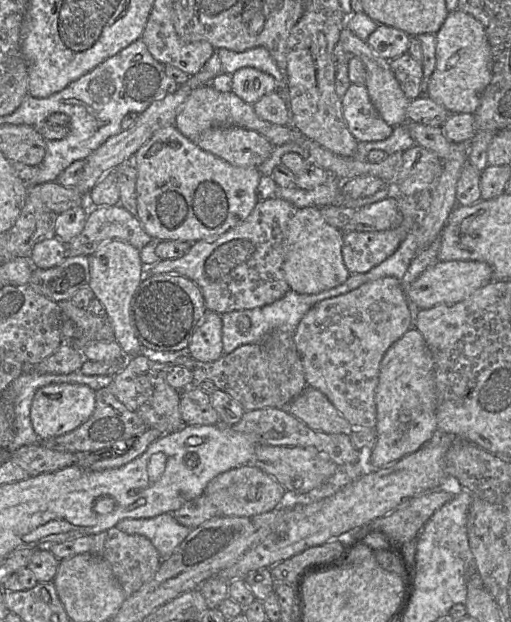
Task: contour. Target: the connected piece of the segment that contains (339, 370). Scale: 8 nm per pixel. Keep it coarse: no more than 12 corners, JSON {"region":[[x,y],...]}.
{"region":[[402,281],[325,299],[293,342],[307,386],[376,427],[381,360],[411,328]]}

